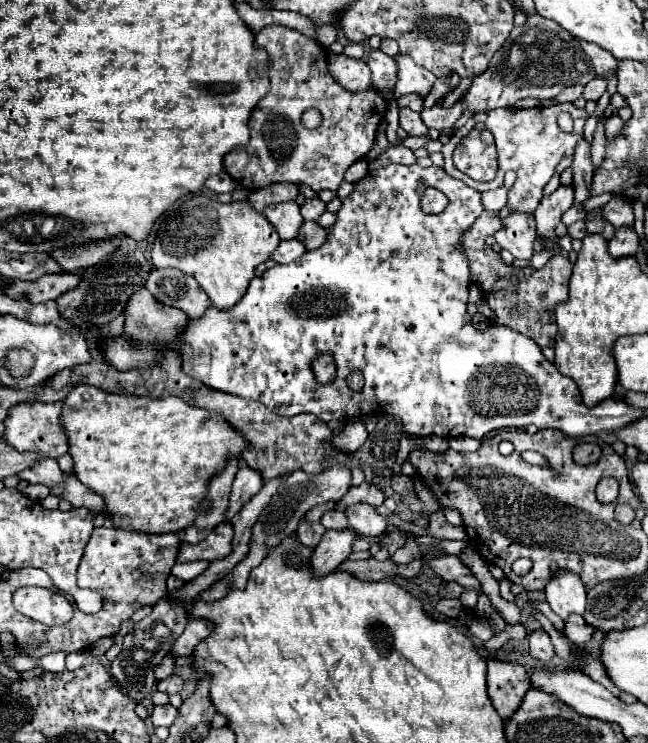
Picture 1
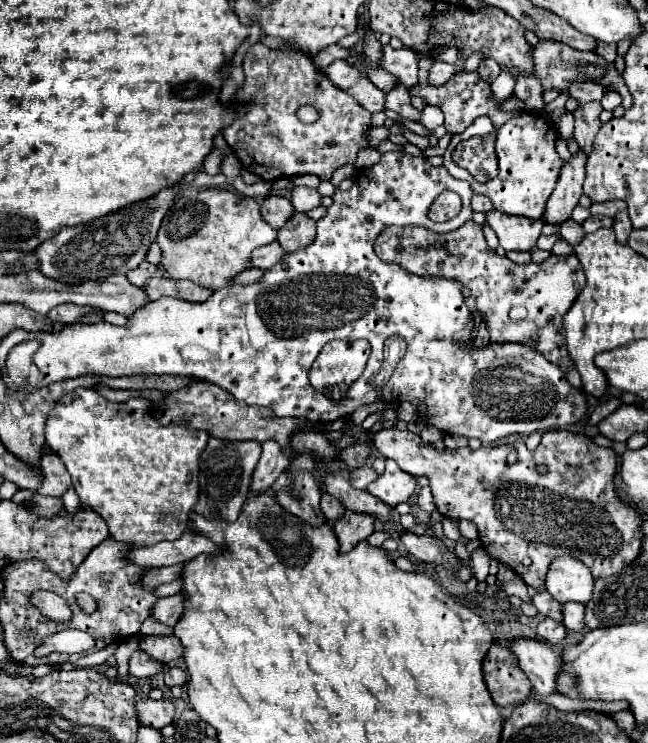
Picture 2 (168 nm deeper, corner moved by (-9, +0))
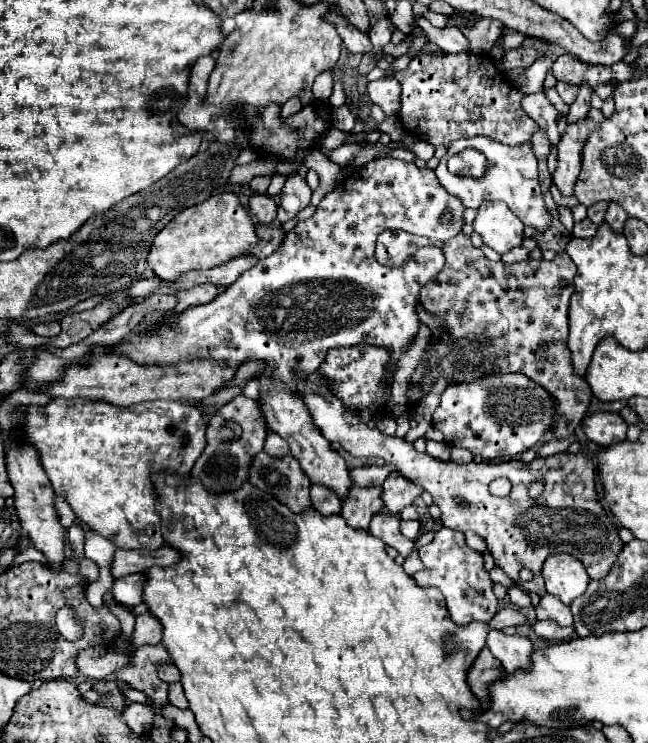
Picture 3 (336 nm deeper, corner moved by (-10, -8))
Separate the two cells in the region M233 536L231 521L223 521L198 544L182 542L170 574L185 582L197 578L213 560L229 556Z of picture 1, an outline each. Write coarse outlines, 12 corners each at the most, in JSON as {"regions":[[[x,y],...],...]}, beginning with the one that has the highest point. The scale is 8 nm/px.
{"regions":[[[223,521],[198,544],[182,542],[176,562],[223,559],[234,531]],[[205,560],[176,564],[173,577],[188,582],[201,575],[209,566]]]}

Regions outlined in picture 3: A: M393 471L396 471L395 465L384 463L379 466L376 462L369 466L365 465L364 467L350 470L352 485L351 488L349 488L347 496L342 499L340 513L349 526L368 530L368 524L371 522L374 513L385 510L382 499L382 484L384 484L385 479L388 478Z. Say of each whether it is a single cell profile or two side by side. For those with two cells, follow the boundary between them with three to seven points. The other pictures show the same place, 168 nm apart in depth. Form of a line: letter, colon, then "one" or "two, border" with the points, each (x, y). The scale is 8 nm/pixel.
A: two, border (352, 483), (355, 482), (362, 486), (381, 486)

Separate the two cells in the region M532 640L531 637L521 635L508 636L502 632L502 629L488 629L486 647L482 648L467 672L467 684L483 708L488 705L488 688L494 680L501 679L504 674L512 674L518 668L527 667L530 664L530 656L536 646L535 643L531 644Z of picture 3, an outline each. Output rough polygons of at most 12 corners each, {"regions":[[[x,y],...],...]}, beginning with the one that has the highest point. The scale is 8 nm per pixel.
{"regions":[[[488,629],[486,648],[505,674],[530,664],[533,638]],[[483,647],[467,672],[467,684],[483,708],[490,684],[504,674]]]}

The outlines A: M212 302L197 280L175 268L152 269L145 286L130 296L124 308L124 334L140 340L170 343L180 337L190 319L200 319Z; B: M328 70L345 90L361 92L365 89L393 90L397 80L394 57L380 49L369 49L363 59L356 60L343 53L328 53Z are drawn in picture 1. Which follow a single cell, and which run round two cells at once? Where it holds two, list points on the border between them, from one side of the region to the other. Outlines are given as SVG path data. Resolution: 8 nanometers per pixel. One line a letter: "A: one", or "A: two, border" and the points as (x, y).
A: two, border (143, 287), (159, 301), (180, 309), (190, 318)
B: two, border (363, 58), (370, 70), (371, 81), (374, 87)

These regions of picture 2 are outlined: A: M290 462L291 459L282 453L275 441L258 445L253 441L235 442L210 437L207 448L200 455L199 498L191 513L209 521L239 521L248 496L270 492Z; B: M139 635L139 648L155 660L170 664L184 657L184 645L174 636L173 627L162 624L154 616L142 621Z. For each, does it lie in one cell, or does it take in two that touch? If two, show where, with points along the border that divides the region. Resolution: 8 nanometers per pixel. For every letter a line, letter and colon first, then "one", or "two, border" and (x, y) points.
A: two, border (261, 445), (259, 459), (250, 478), (249, 494)
B: two, border (172, 634), (143, 634), (141, 636)

